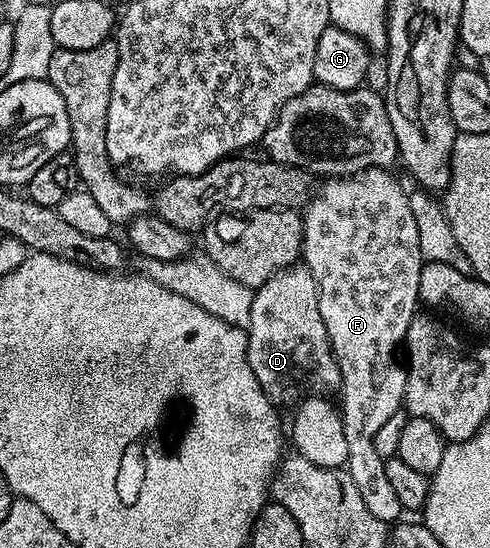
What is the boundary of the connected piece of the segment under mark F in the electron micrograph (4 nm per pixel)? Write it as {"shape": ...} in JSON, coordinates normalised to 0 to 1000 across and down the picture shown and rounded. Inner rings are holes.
{"shape":[[[747,308],[743,316],[729,316],[720,323],[678,323],[661,328],[657,332],[661,338],[653,345],[649,339],[641,347],[635,365],[627,369],[614,389],[618,400],[618,458],[614,476],[616,482],[627,485],[627,493],[633,495],[647,516],[655,582],[663,582],[663,597],[676,620],[676,639],[684,650],[688,670],[696,677],[696,719],[700,717],[696,759],[700,763],[700,777],[704,779],[704,808],[712,808],[712,830],[708,832],[704,854],[708,865],[720,874],[720,881],[729,881],[729,896],[737,896],[737,911],[745,911],[745,925],[753,925],[753,932],[761,940],[769,940],[769,947],[792,954],[812,953],[824,942],[827,931],[820,925],[818,912],[810,911],[810,901],[802,896],[800,883],[788,872],[786,838],[769,823],[761,794],[794,766],[794,757],[808,754],[824,737],[822,723],[831,712],[831,677],[818,664],[816,653],[814,659],[806,653],[806,642],[812,637],[816,642],[835,604],[835,589],[851,577],[851,566],[857,562],[855,518],[859,516],[859,495],[867,482],[859,465],[859,436],[851,436],[851,407],[843,401],[843,385],[835,385],[833,347],[827,349],[814,339],[814,330],[802,318],[804,314],[786,308]]]}

